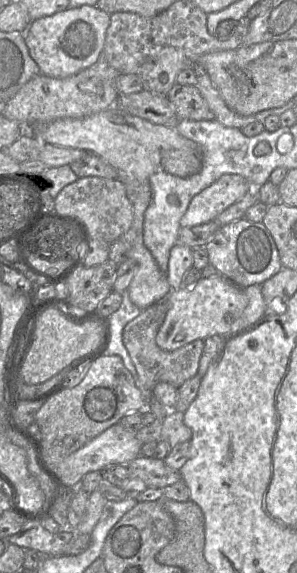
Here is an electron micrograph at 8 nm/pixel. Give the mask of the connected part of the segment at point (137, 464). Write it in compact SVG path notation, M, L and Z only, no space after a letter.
M138 456L129 463L131 477L140 478L150 488L163 489L180 481L179 470L168 467L164 460Z

